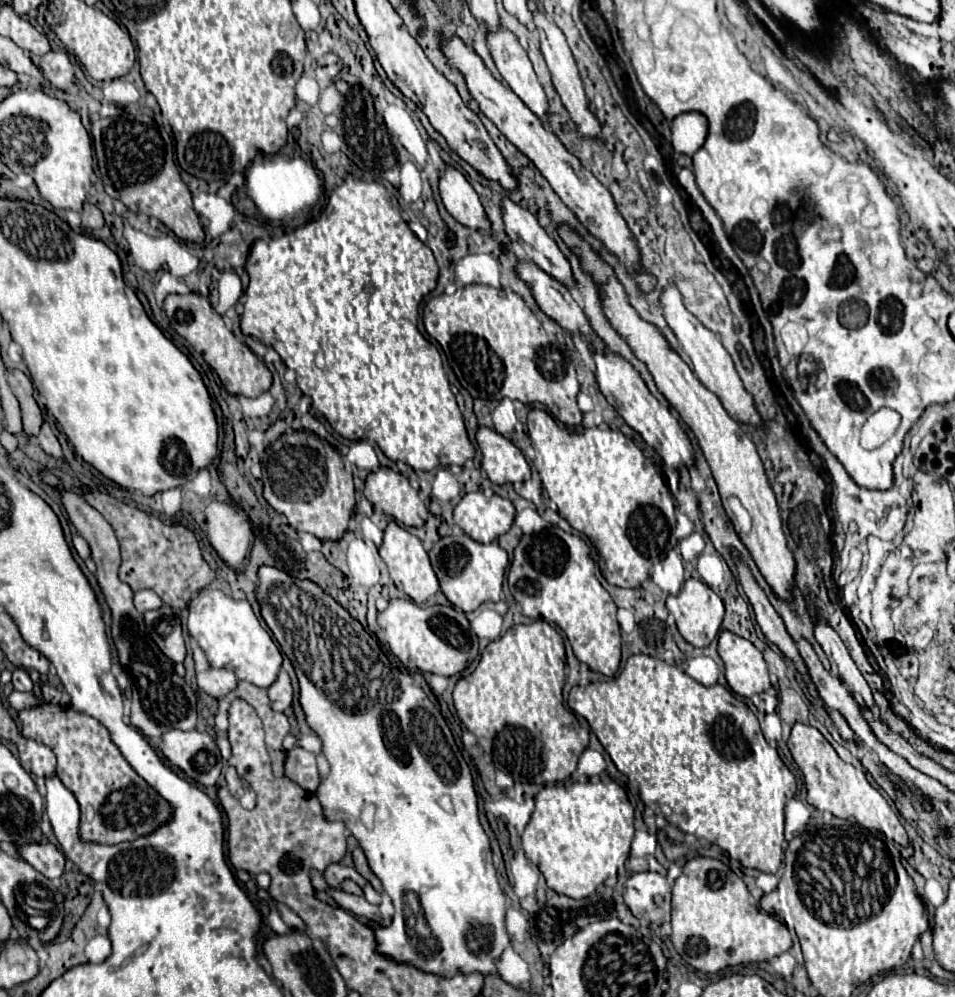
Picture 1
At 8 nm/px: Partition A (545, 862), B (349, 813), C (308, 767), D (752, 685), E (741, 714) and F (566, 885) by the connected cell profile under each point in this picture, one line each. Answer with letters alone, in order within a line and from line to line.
A F
B
C
D
E

